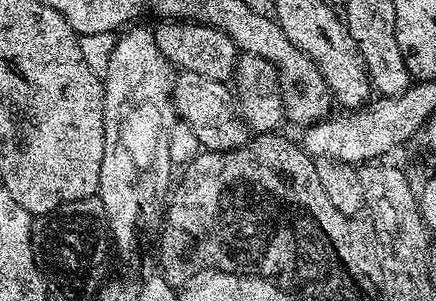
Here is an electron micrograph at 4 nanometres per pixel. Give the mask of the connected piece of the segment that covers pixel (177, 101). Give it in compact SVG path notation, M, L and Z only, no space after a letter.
M182 71L174 75L175 86L171 90L171 102L180 123L191 129L191 134L200 142L203 150L236 150L249 141L249 127L243 121L236 95L227 82L209 80L197 76L197 72Z

